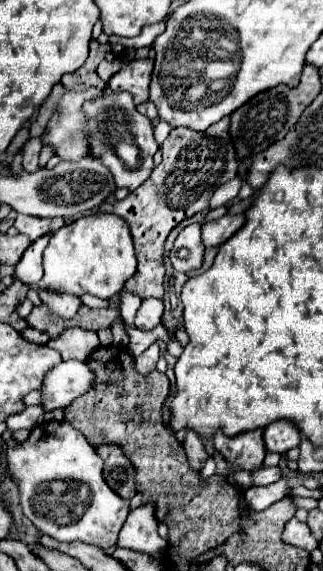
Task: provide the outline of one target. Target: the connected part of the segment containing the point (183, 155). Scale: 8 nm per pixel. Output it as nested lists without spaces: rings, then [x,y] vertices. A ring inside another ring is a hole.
[[[229,117],[221,119],[205,133],[197,133],[185,127],[177,127],[169,133],[165,143],[161,145],[163,163],[157,165],[151,177],[133,193],[129,193],[123,201],[103,203],[97,213],[115,213],[123,217],[131,229],[135,253],[137,253],[137,273],[125,283],[125,289],[145,297],[161,297],[165,293],[165,263],[163,249],[165,241],[183,219],[189,219],[207,209],[209,197],[217,187],[237,177],[237,159],[235,149],[229,137]]]

